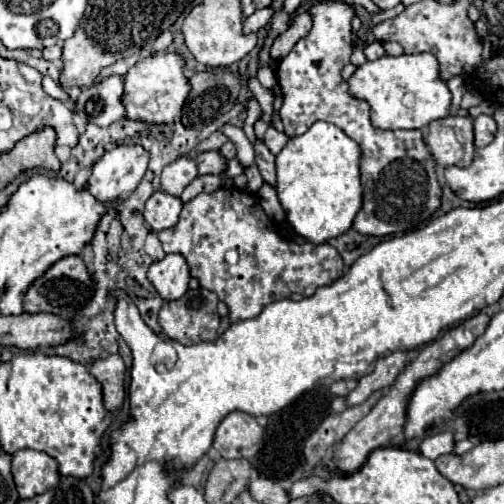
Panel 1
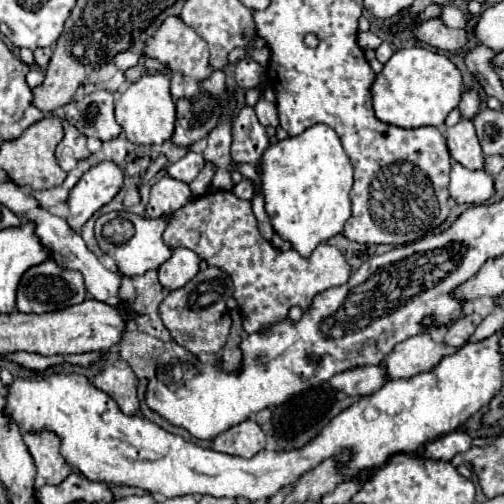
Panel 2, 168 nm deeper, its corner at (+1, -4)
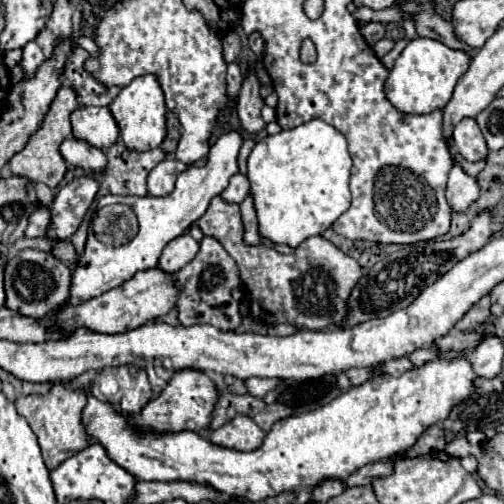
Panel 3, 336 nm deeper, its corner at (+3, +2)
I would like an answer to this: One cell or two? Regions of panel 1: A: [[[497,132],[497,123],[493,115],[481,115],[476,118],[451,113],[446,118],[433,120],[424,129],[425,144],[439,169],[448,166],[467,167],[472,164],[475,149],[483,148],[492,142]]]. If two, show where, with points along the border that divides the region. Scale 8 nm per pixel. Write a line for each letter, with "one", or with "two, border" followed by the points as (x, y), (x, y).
A: two, border (473, 119), (473, 145), (475, 148)

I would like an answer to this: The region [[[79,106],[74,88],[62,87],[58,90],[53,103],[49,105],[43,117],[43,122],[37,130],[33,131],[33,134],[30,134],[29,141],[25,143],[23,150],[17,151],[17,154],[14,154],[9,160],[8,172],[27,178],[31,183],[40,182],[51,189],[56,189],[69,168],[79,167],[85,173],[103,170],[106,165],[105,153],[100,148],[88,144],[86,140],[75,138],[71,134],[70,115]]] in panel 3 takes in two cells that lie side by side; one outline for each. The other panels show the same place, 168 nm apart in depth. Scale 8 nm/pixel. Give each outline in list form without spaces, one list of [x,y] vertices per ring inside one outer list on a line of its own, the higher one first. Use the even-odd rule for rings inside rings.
[[[62,87],[58,90],[53,103],[49,105],[49,109],[43,117],[43,122],[37,130],[33,131],[33,134],[30,134],[29,141],[25,143],[23,150],[17,151],[17,154],[14,154],[9,160],[8,172],[27,178],[31,183],[40,182],[51,189],[56,189],[69,169],[68,163],[62,158],[58,148],[61,141],[72,133],[70,115],[79,106],[74,88]]]
[[[72,134],[61,141],[58,150],[69,168],[79,167],[85,173],[97,172],[105,168],[105,153],[100,148],[88,144],[86,140],[75,138]]]

